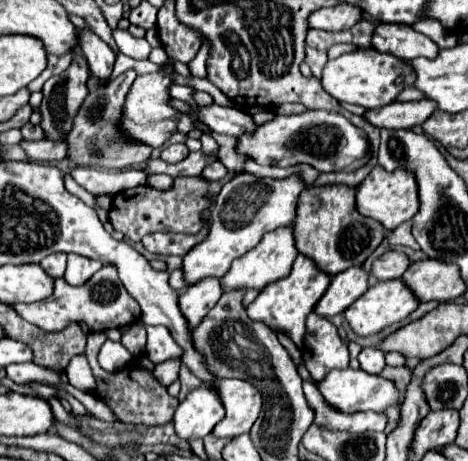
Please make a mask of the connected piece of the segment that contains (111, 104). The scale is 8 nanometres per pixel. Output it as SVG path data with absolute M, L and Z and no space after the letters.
M128 70L120 74L116 80L92 90L86 96L84 104L74 116L72 130L64 136L64 142L68 144L68 160L72 160L78 166L94 166L94 168L100 166L108 170L124 170L124 168L132 168L136 164L150 160L154 148L128 138L120 126L122 108L124 108L124 102L126 102L126 96L134 78L136 78L136 72Z

